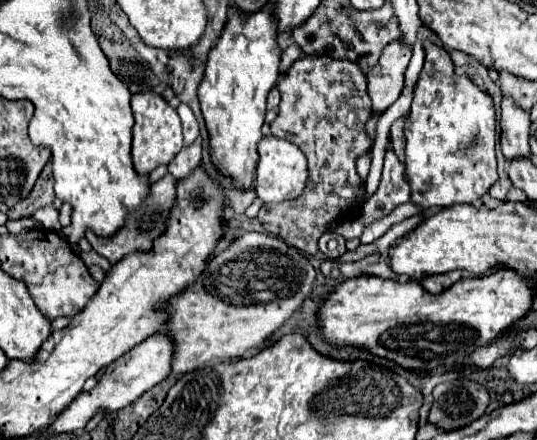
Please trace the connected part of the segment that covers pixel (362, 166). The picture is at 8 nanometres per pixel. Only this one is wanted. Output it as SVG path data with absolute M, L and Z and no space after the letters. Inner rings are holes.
M372 148L367 153L365 153L365 155L359 157L356 161L357 171L364 182L368 177L371 162L372 162L371 152L372 152Z

